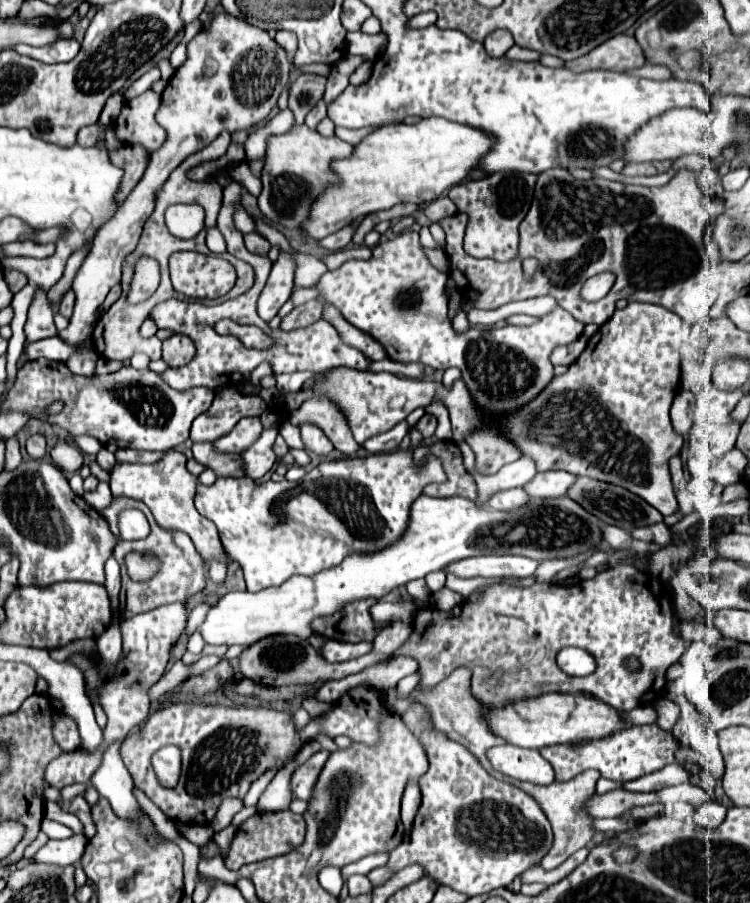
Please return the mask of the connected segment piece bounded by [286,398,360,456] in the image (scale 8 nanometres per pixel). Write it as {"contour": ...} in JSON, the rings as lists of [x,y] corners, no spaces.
{"contour":[[[314,398],[304,402],[300,408],[286,414],[286,422],[294,426],[302,426],[304,422],[318,426],[334,444],[334,448],[344,456],[352,456],[360,448],[360,444],[352,438],[346,418],[328,398]]]}

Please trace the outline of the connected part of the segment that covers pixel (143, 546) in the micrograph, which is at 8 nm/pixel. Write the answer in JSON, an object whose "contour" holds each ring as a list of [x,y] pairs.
{"contour":[[[114,498],[114,502],[106,510],[100,512],[108,520],[108,524],[112,528],[112,534],[120,534],[118,532],[118,514],[120,514],[122,508],[138,508],[138,510],[142,510],[144,516],[150,522],[150,536],[146,536],[144,540],[136,540],[136,542],[126,542],[126,540],[120,540],[118,542],[118,546],[112,552],[112,556],[118,560],[120,568],[122,568],[122,558],[128,552],[132,552],[132,550],[138,550],[138,552],[154,552],[162,560],[160,572],[152,580],[148,580],[148,582],[132,582],[124,570],[120,572],[122,574],[120,610],[122,610],[124,618],[132,618],[136,614],[142,614],[146,610],[158,608],[162,604],[172,604],[172,602],[184,602],[188,606],[190,604],[190,598],[196,596],[196,594],[200,594],[204,590],[204,586],[206,586],[206,566],[204,566],[204,560],[200,558],[200,554],[196,552],[192,540],[184,532],[168,532],[168,530],[162,530],[154,522],[152,512],[146,508],[146,504],[136,502],[136,500],[130,500],[130,498]]]}

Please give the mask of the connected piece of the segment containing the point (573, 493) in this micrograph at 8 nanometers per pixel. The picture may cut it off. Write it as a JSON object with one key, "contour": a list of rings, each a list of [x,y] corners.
{"contour":[[[578,476],[576,482],[568,490],[568,496],[574,502],[580,502],[580,506],[584,506],[584,510],[588,510],[596,518],[600,518],[600,522],[620,526],[624,530],[632,530],[632,528],[638,528],[638,526],[650,526],[650,524],[656,524],[656,522],[664,520],[664,516],[658,510],[654,510],[654,506],[640,500],[630,490],[624,490],[622,486],[600,482],[600,480],[594,480],[594,478]]]}

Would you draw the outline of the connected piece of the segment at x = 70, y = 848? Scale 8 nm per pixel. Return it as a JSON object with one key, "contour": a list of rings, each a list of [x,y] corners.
{"contour":[[[74,834],[66,840],[48,840],[48,844],[42,846],[34,858],[36,862],[50,862],[62,867],[77,864],[84,854],[84,846],[84,834]]]}

